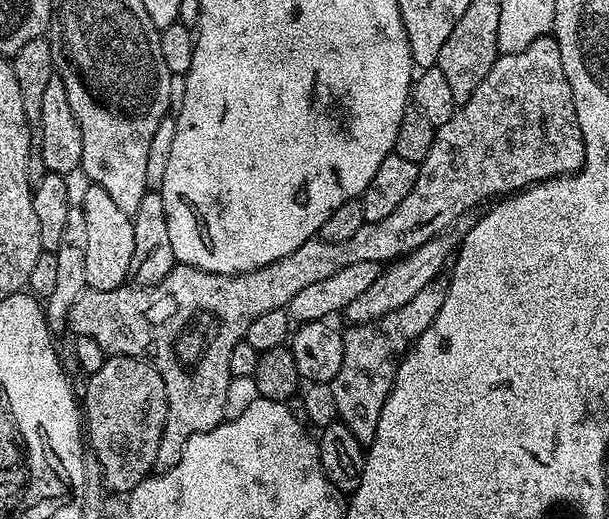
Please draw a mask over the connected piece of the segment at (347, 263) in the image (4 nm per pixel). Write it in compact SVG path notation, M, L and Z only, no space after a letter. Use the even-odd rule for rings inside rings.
M546 35L531 42L523 51L501 53L498 56L491 71L487 71L487 79L475 87L471 99L460 102L454 108L451 119L447 119L447 123L434 132L431 151L427 159L420 162L417 170L415 187L411 187L407 199L403 199L403 203L399 203L399 207L395 207L387 219L370 221L359 227L359 231L355 231L347 243L327 243L314 239L267 267L259 267L250 273L238 273L236 277L224 277L178 264L151 289L122 287L111 291L95 291L86 288L85 293L75 299L75 307L71 307L67 325L70 330L74 329L77 337L95 339L95 343L99 343L106 354L134 357L146 361L155 367L155 371L159 371L159 379L163 379L165 388L167 415L156 468L164 471L179 463L183 447L190 439L211 431L225 420L223 407L227 404L231 353L244 342L247 327L251 327L259 315L285 309L291 299L303 291L303 287L311 287L311 283L320 283L322 279L331 279L331 275L343 271L343 267L351 267L355 263L375 263L378 266L392 263L423 247L423 243L432 237L442 236L468 209L484 201L492 202L528 189L539 181L576 174L584 161L585 144L577 124L571 87L563 75L559 47L552 36Z

